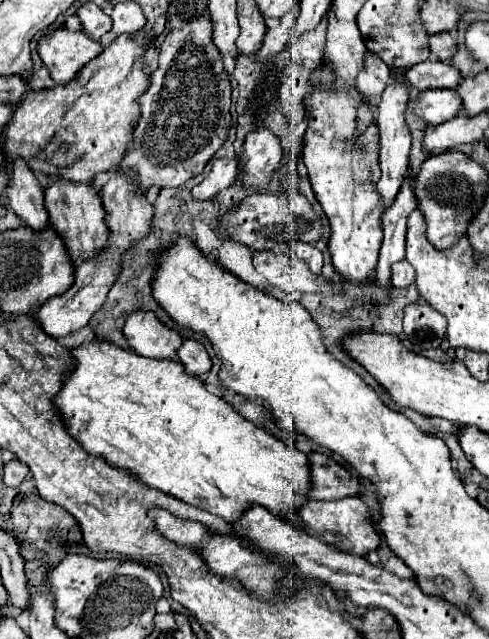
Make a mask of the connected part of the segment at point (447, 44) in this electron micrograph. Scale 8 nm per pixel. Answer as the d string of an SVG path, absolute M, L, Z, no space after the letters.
M432 34L430 36L430 52L438 60L452 60L456 54L456 40L452 34Z

